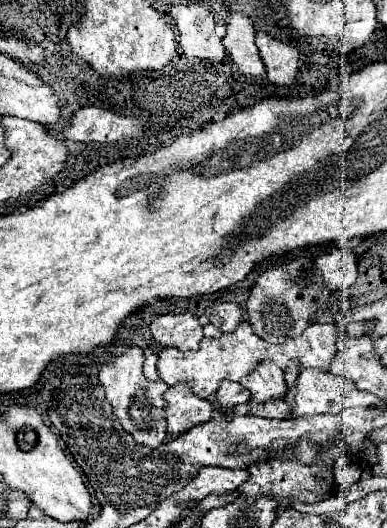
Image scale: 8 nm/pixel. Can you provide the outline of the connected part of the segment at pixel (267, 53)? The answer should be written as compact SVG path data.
M266 33L256 35L256 45L266 65L270 83L280 87L294 87L298 73L298 51Z

